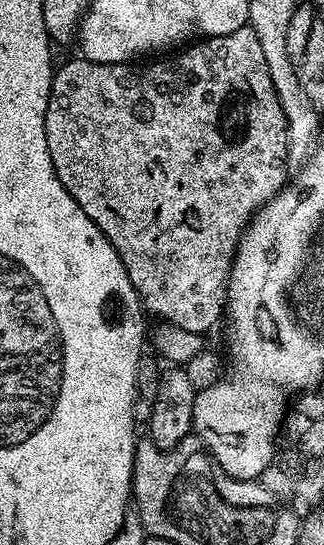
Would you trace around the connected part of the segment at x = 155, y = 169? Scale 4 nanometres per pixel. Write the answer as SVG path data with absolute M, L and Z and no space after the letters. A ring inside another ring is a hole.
M247 24L227 36L206 38L181 52L178 58L170 62L153 62L150 66L137 66L141 64L128 62L92 62L84 56L76 56L62 66L60 63L53 71L53 86L49 90L45 135L47 152L51 152L51 164L58 180L117 249L142 307L150 315L158 314L168 325L186 330L188 334L205 336L220 318L222 321L226 313L229 273L233 267L233 257L237 255L237 245L245 235L245 227L252 222L257 211L263 209L286 186L288 178L285 177L289 174L291 163L285 113L279 104L267 59L263 56L263 44L259 44L259 36L255 36L253 27Z

